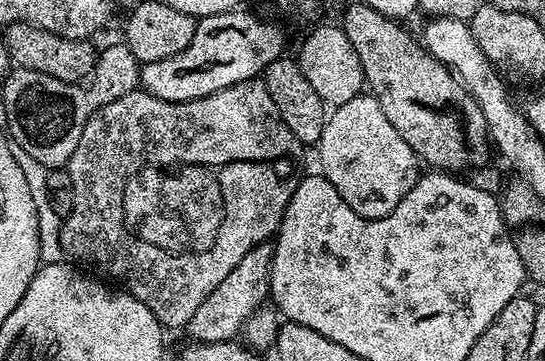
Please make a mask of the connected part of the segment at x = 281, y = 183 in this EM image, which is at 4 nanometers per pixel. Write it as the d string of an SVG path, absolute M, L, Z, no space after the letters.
M261 77L240 80L232 84L232 88L224 88L220 92L212 92L208 96L187 102L160 100L144 89L134 89L127 95L104 104L92 115L80 135L80 144L76 144L76 152L72 152L68 171L72 188L75 189L75 199L72 200L72 210L62 218L62 230L59 232L65 257L78 264L87 262L88 265L95 266L99 275L107 274L102 275L107 279L115 278L110 280L127 294L143 302L163 327L189 327L196 308L200 308L200 304L204 304L204 300L212 296L213 290L223 282L224 276L228 276L228 272L232 272L232 268L236 268L236 264L240 264L240 260L244 260L244 256L248 256L254 246L270 242L277 234L288 208L288 200L298 187L298 161L302 158L302 151L303 144L298 142L296 136L292 136L292 128L288 128L288 124L280 120L280 112L272 101L272 96L268 96L268 88Z

